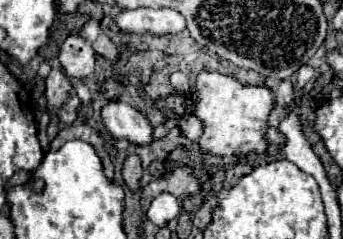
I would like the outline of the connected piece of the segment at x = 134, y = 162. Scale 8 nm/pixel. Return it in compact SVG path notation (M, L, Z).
M128 156L126 164L124 164L124 170L122 170L122 176L124 176L124 182L130 188L138 186L138 180L142 178L142 166L140 166L140 158L138 156Z

